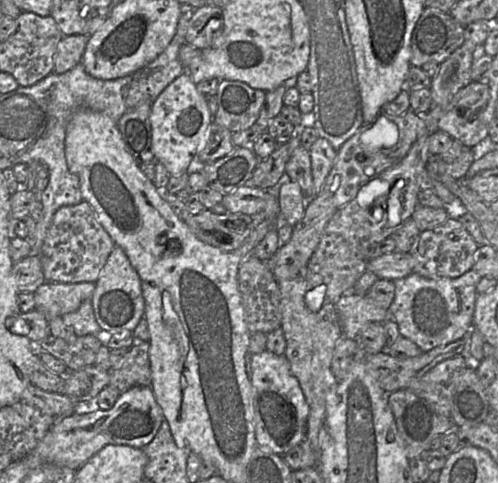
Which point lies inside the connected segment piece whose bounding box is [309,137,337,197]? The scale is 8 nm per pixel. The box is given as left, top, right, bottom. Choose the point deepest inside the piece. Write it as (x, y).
(323, 155)

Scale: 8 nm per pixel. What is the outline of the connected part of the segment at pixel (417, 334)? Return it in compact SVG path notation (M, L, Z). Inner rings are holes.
M473 269L450 278L425 278L417 273L394 280L395 296L389 307L390 318L398 325L401 336L410 339L423 352L445 346L463 338L473 326L477 285L482 277Z

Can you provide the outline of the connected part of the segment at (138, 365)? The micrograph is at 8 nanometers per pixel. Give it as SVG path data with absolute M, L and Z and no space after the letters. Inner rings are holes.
M135 339L123 365L109 371L109 386L116 388L121 393L135 386L151 387L149 348L149 341L137 341Z

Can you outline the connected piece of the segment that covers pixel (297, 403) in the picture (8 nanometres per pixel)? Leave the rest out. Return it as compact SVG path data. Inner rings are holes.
M268 350L252 355L251 385L254 391L254 426L257 445L278 455L284 455L306 439L310 412L300 383L284 356Z

